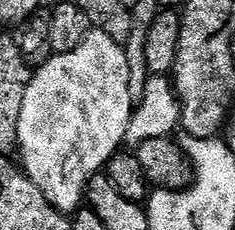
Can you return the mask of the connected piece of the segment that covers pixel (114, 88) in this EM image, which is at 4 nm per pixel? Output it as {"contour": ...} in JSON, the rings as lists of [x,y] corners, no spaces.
{"contour":[[[95,30],[89,32],[74,51],[61,52],[56,60],[48,60],[35,69],[26,98],[22,98],[22,118],[18,118],[18,157],[24,175],[42,190],[46,202],[59,212],[72,214],[85,203],[90,178],[101,175],[108,159],[121,151],[124,144],[134,111],[130,96],[132,68],[127,65],[125,49]]]}

